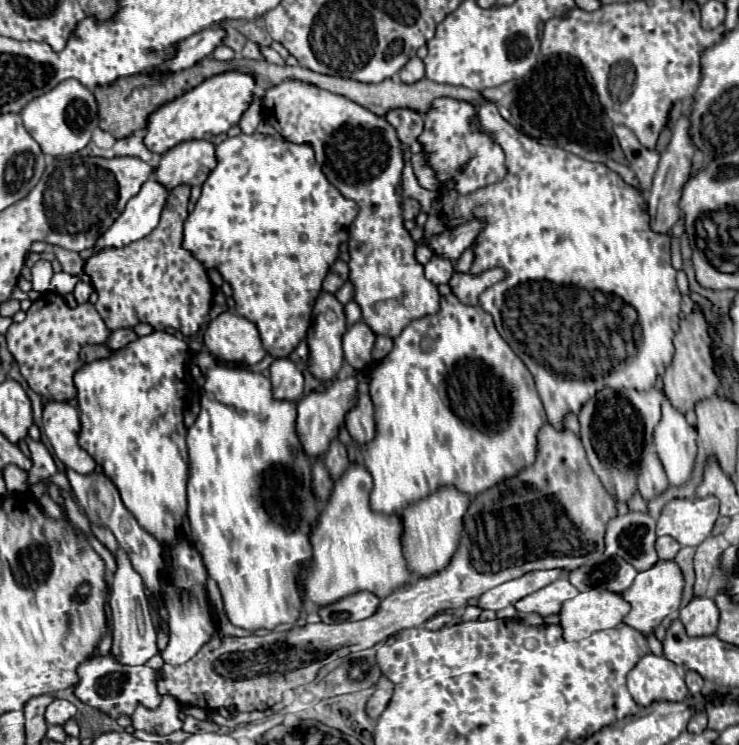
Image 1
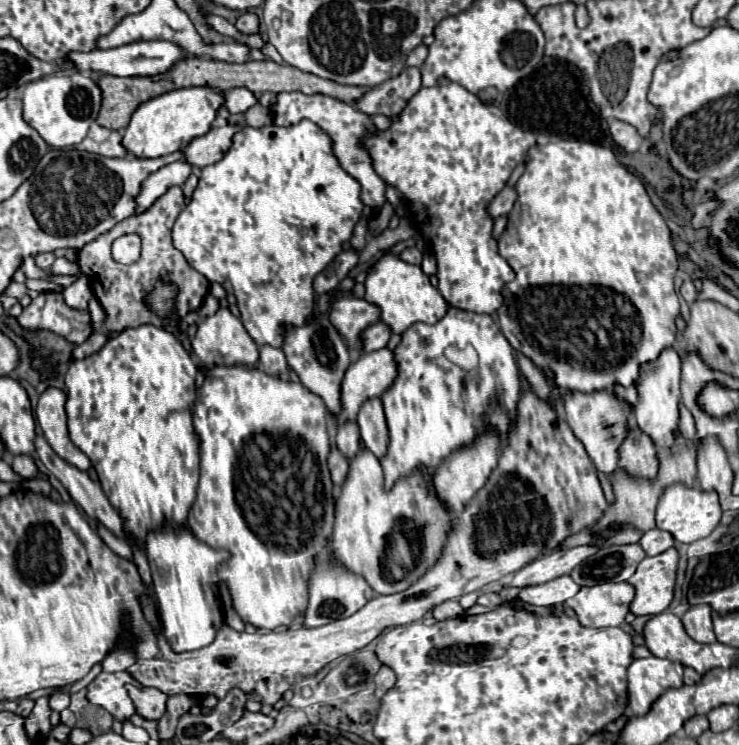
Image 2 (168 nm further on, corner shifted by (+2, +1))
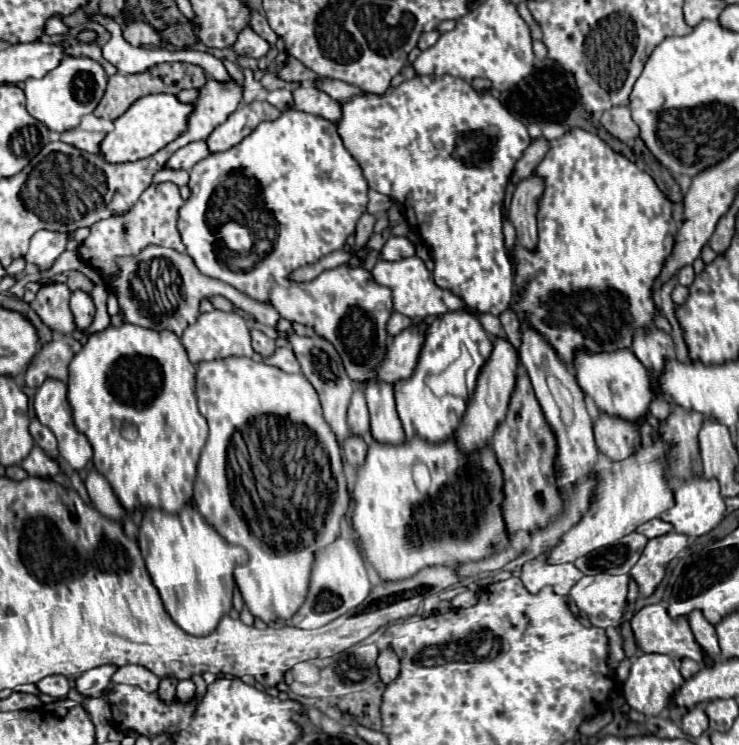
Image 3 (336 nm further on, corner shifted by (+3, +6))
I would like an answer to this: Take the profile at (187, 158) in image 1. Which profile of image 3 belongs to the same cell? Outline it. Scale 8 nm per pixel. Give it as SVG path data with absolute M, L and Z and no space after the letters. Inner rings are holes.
M259 100L237 108L227 118L227 122L223 122L221 126L217 126L209 134L209 138L205 140L207 146L209 146L209 152L229 150L231 146L239 144L259 122L277 120L279 116L281 116L281 112L275 106L271 106L269 102L259 102Z

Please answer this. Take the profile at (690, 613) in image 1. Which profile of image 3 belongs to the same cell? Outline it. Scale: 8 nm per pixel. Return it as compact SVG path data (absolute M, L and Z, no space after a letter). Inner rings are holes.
M693 610L689 616L689 626L695 634L695 640L701 644L703 652L705 652L705 664L711 664L713 658L719 656L719 642L717 642L717 634L715 634L715 626L703 616L701 610Z

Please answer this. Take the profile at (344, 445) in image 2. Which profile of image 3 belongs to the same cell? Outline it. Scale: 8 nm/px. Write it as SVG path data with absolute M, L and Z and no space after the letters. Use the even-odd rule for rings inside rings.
M357 388L353 392L353 398L351 398L351 404L349 404L347 422L349 422L351 434L363 436L363 434L369 432L369 412L367 412L367 404L365 404L365 396L363 396L361 388Z

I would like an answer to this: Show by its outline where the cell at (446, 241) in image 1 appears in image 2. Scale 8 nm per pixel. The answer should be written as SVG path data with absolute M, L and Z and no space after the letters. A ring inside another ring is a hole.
M506 185L506 187L504 187L504 189L494 197L494 201L490 203L488 211L490 211L490 215L492 215L492 217L506 215L506 213L510 213L510 209L512 209L514 201L516 201L516 189Z

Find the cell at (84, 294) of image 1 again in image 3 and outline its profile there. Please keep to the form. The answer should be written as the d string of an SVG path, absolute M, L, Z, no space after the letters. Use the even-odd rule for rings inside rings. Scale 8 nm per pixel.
M75 290L71 294L71 312L75 316L75 324L79 330L87 330L95 316L95 304L91 296L83 290Z

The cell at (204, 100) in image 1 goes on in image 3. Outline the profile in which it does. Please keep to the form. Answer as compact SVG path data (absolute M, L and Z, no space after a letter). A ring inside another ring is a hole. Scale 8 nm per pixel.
M173 94L143 96L123 116L115 120L115 128L101 142L101 154L109 162L133 162L139 158L153 156L187 130L189 114L193 114L193 104L181 102Z

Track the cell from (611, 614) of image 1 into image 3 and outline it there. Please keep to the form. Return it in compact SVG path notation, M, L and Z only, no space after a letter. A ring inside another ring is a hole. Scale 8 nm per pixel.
M583 576L569 592L569 598L587 614L589 622L599 628L617 626L623 618L629 576Z

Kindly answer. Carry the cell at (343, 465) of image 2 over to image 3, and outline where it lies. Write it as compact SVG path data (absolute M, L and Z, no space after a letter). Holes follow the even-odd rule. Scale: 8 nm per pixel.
M349 436L345 438L345 442L341 444L341 452L345 462L349 462L351 466L361 466L365 462L365 454L367 454L367 444L363 442L363 438L359 436Z

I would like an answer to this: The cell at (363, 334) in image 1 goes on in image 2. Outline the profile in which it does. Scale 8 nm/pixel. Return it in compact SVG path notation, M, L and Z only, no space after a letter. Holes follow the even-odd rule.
M378 321L374 327L368 327L362 333L362 337L364 337L364 351L376 351L376 349L386 347L390 335L392 335L392 329L384 321Z

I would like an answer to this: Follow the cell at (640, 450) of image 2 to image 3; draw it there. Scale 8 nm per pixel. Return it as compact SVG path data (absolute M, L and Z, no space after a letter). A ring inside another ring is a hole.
M601 414L593 424L597 448L605 452L613 462L621 462L633 456L641 448L639 426L643 422L645 422L643 416L637 420L625 420L625 418Z

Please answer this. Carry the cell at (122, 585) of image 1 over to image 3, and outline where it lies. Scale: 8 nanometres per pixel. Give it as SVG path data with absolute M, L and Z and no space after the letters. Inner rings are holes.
M107 664L107 666L97 666L93 670L83 672L77 678L77 690L83 696L91 696L91 698L99 698L103 694L103 690L111 684L111 676L117 672L115 664Z

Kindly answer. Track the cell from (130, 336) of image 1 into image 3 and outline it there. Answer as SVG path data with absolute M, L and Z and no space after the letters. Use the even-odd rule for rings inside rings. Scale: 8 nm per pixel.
M57 336L49 344L43 346L41 354L37 354L25 372L25 384L31 388L39 388L45 378L57 378L67 382L67 366L71 358L81 350L81 342L73 336Z

